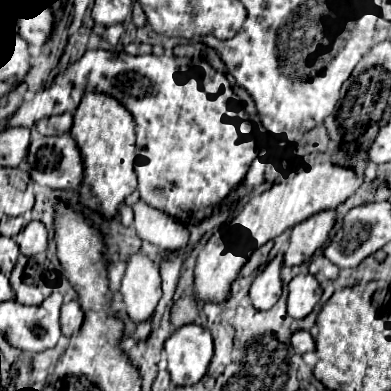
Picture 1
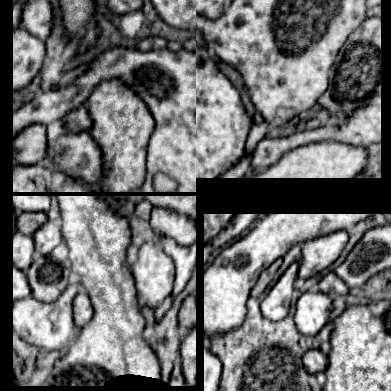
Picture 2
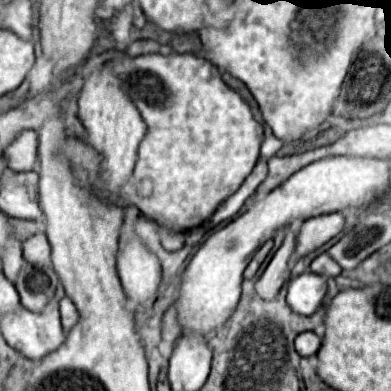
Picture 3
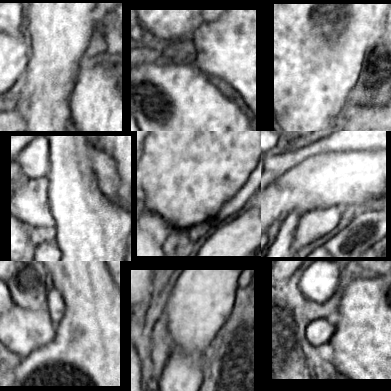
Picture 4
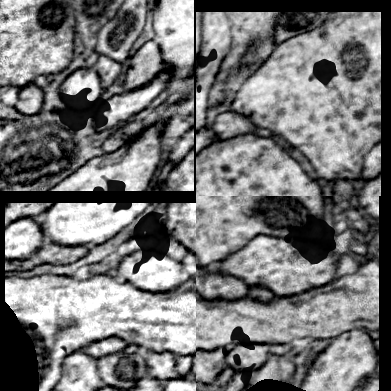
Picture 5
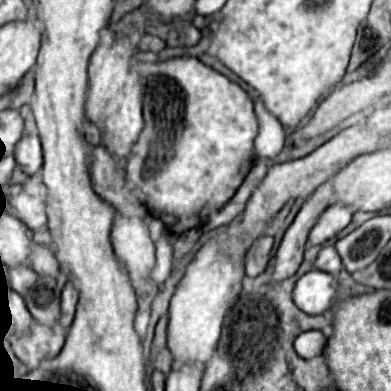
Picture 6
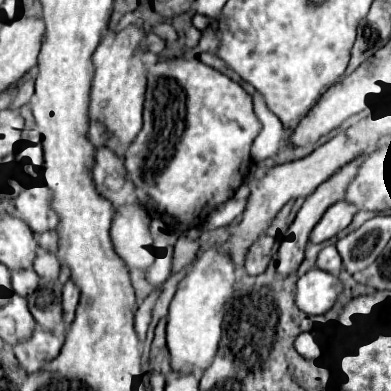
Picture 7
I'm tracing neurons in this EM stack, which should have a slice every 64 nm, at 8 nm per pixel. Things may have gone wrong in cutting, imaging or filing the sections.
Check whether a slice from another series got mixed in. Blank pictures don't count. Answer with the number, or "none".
none

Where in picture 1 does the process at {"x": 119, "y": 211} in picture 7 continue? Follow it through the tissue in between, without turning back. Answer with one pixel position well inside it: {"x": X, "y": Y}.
{"x": 142, "y": 286}

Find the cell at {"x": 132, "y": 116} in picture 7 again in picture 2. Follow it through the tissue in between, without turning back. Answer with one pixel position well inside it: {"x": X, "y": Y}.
{"x": 122, "y": 126}

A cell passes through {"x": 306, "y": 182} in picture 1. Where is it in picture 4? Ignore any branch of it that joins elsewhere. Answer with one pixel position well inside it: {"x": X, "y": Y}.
{"x": 202, "y": 299}

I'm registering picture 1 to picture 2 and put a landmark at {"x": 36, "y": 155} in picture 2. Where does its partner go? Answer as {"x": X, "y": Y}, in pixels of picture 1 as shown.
{"x": 24, "y": 159}

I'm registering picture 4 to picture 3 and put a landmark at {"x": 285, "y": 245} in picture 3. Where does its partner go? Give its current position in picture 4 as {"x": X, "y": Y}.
{"x": 280, "y": 240}

